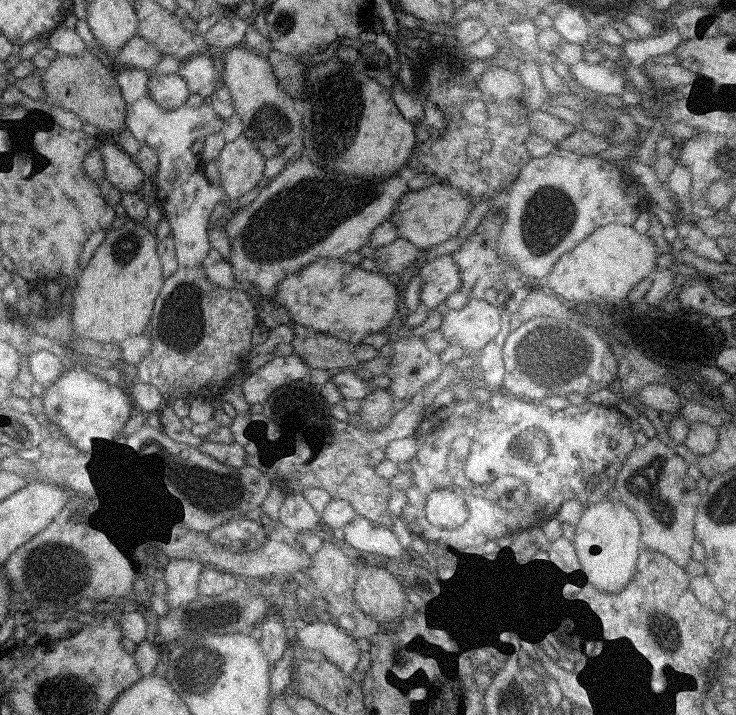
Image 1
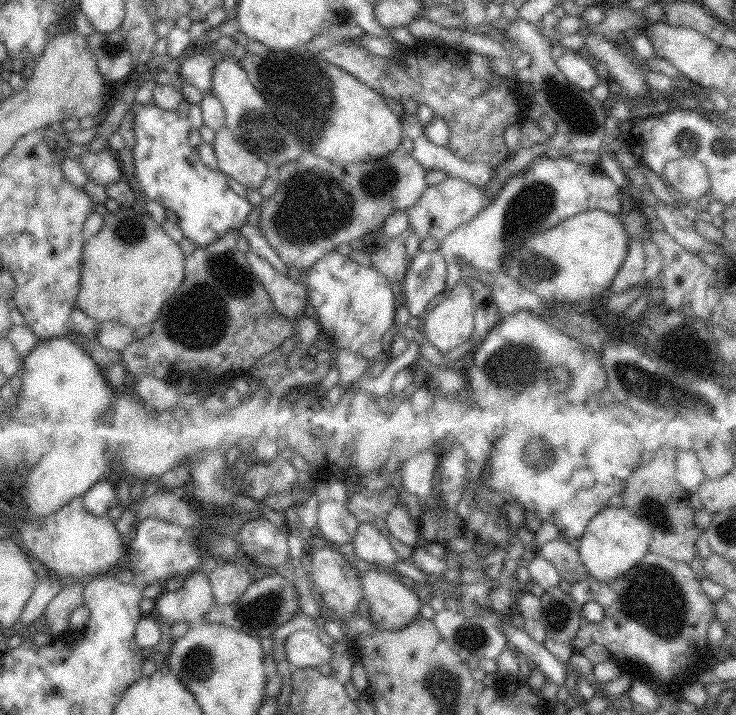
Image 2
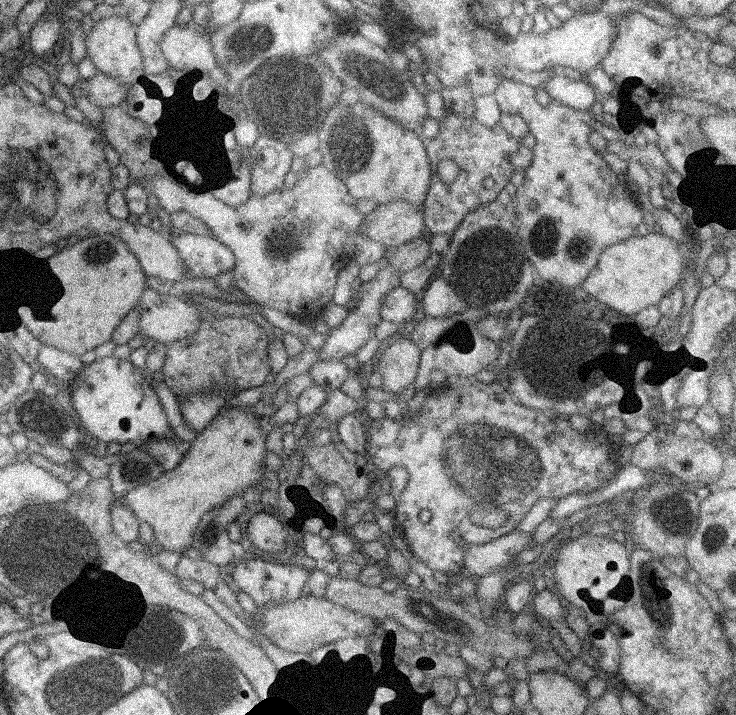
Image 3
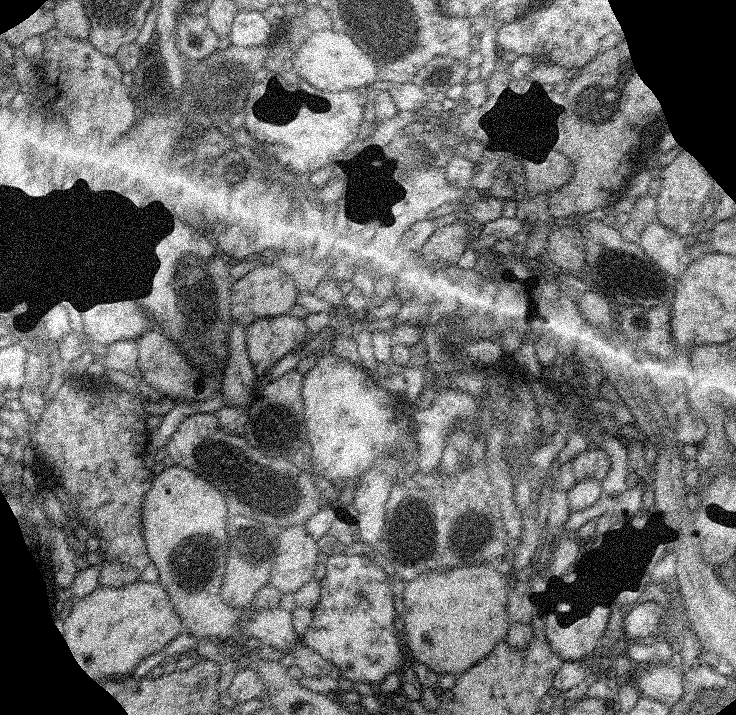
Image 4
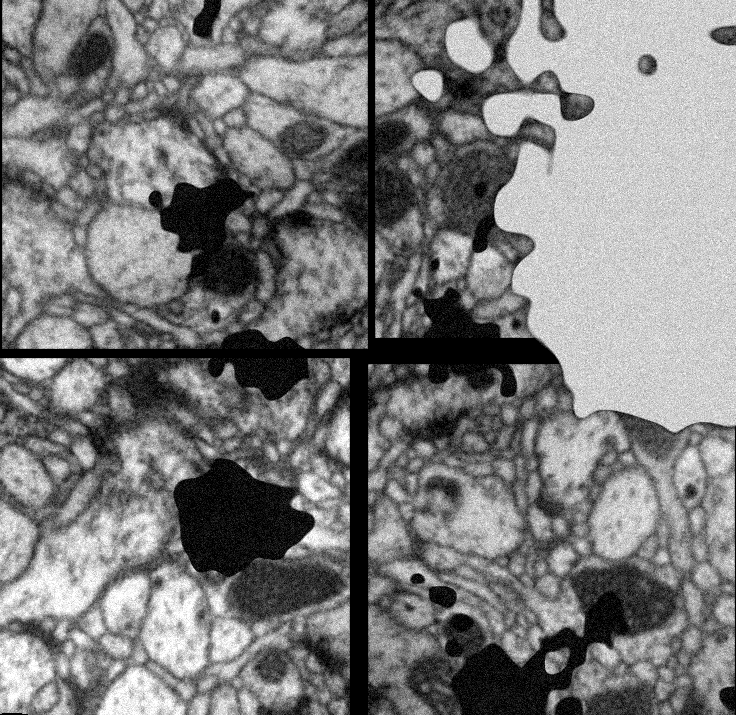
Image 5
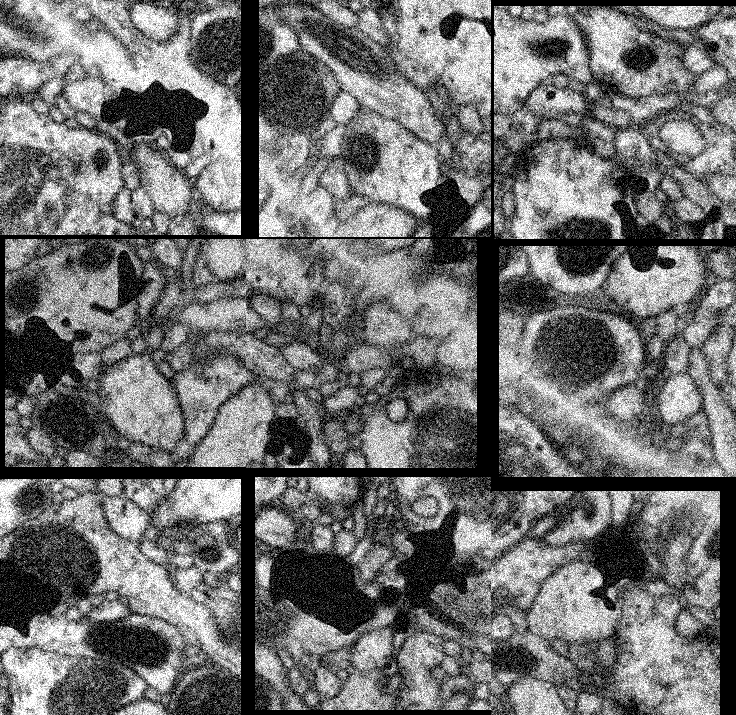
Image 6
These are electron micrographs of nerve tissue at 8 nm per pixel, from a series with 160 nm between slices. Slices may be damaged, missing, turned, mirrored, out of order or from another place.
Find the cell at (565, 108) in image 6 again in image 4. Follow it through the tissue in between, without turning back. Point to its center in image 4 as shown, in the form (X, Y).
(6, 365)

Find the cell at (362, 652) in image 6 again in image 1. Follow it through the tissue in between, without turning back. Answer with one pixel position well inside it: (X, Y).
(335, 643)

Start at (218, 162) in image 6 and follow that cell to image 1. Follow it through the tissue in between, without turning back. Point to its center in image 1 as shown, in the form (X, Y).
(242, 168)

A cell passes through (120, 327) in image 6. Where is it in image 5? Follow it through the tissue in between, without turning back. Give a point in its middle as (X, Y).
(143, 254)

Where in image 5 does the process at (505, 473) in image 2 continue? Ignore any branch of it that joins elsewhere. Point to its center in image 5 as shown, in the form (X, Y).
(572, 443)

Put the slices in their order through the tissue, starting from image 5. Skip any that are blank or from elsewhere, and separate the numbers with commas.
5, 4, 2, 1, 3, 6

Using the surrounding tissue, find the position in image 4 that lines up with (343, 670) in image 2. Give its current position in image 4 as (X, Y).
(648, 187)

